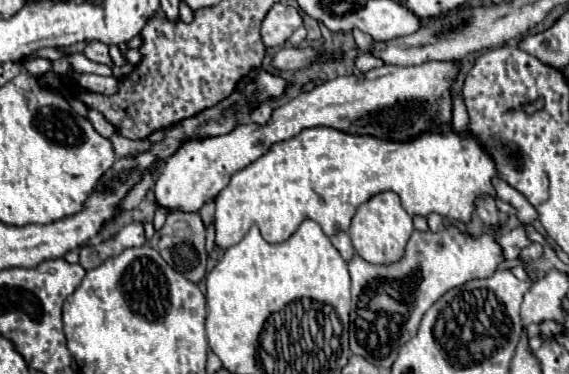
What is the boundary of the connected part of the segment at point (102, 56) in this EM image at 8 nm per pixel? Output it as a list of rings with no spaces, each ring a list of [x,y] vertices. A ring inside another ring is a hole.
[[[91,41],[87,47],[85,47],[85,53],[83,53],[87,59],[95,61],[95,63],[103,63],[103,65],[109,65],[113,67],[113,61],[109,57],[109,47],[105,43],[99,43],[99,41]]]

